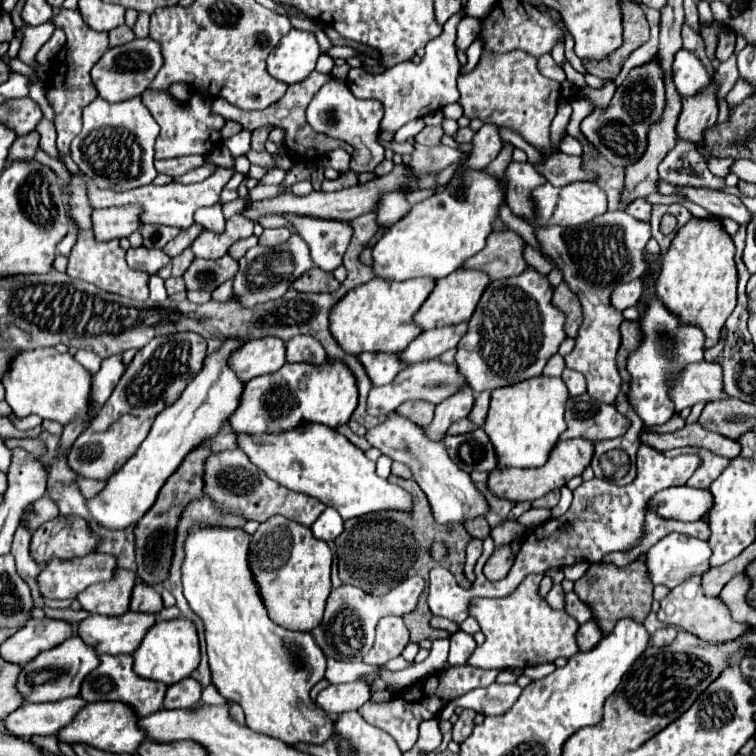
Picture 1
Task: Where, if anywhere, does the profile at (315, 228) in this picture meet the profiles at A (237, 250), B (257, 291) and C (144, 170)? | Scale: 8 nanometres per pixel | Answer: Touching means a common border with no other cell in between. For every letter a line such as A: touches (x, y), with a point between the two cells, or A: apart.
A: apart
B: touches (308, 248)
C: apart

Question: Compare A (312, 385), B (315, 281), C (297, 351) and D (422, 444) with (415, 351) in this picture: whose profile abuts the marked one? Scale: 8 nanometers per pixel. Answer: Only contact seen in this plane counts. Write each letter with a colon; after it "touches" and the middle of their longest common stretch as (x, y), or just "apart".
A: apart
B: apart
C: apart
D: apart

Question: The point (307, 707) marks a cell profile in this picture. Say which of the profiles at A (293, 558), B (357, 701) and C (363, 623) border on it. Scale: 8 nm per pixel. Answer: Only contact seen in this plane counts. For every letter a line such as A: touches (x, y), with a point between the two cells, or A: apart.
A: touches (262, 600)
B: touches (320, 708)
C: touches (317, 645)

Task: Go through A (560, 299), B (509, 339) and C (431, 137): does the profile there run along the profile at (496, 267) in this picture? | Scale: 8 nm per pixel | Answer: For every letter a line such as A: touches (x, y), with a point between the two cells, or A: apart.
A: apart
B: touches (512, 277)
C: apart

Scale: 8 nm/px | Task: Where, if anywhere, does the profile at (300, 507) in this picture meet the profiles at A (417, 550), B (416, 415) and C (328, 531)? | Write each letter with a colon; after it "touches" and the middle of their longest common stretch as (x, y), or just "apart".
A: apart
B: apart
C: touches (318, 516)

